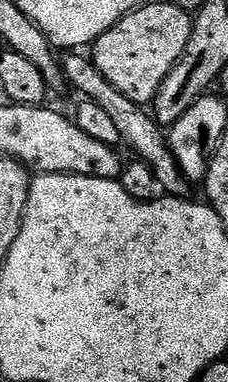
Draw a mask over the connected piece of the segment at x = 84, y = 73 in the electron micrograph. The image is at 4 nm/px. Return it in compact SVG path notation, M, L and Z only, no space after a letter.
M64 53L61 63L68 87L72 91L75 89L77 93L83 94L79 96L82 96L86 101L101 104L102 110L111 118L113 125L117 127L117 133L121 135L122 145L128 146L135 153L132 155L138 161L145 163L153 172L153 176L164 195L173 198L184 197L188 193L186 190L189 189L189 183L173 156L164 127L160 126L148 111L146 114L143 111L146 109L140 103L129 100L129 96L121 96L121 92L117 92L117 88L113 88L113 84L109 84L109 80L105 80L105 76L101 76L101 72L97 72L95 63L86 53Z

